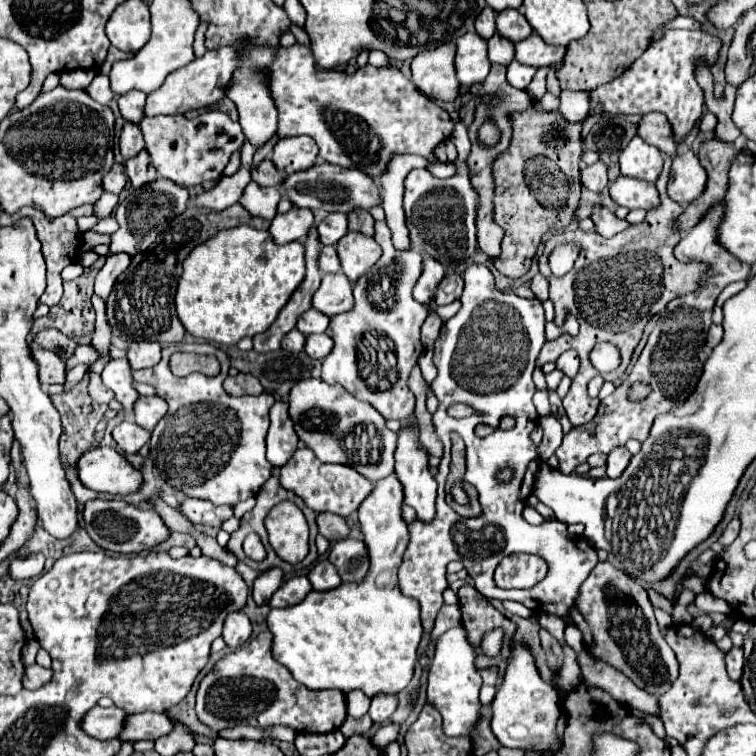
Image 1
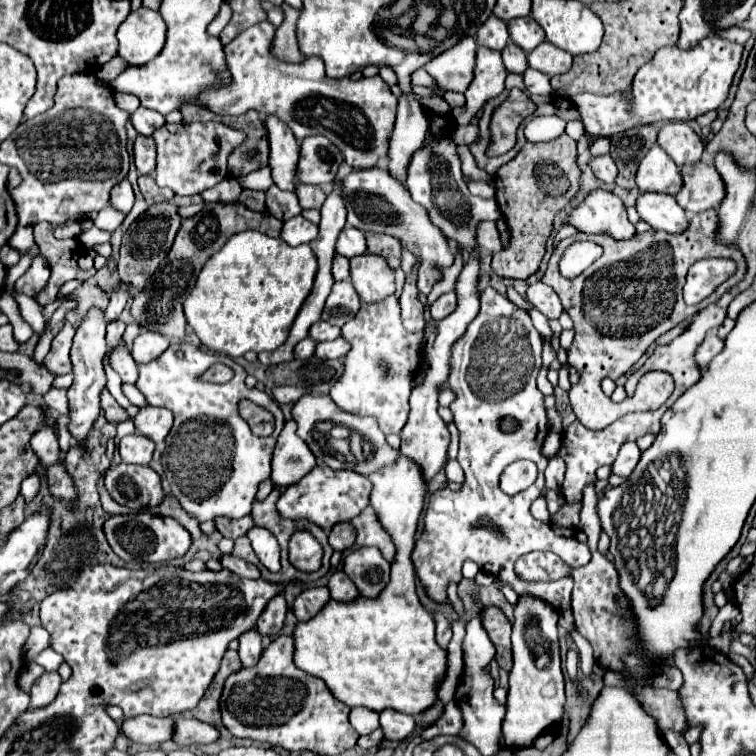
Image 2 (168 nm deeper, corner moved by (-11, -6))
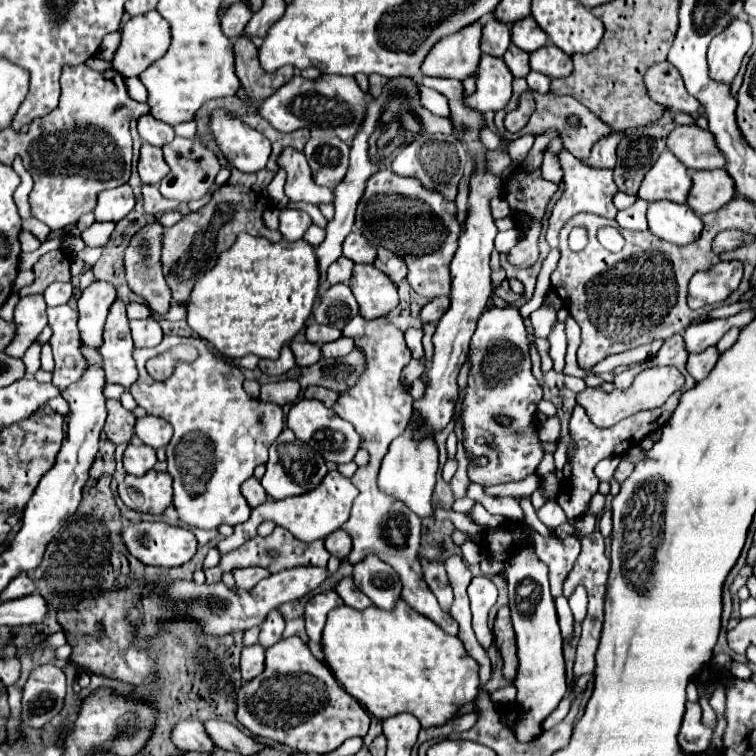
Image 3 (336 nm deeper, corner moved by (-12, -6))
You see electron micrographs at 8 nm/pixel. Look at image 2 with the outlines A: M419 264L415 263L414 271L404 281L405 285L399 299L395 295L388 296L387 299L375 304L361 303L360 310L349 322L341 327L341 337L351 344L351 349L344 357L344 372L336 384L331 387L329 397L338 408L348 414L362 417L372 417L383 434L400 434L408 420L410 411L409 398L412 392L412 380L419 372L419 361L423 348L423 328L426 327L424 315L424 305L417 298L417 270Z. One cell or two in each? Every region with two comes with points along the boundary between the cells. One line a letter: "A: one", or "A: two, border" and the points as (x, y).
A: two, border (398, 299), (402, 327), (407, 331), (421, 332)

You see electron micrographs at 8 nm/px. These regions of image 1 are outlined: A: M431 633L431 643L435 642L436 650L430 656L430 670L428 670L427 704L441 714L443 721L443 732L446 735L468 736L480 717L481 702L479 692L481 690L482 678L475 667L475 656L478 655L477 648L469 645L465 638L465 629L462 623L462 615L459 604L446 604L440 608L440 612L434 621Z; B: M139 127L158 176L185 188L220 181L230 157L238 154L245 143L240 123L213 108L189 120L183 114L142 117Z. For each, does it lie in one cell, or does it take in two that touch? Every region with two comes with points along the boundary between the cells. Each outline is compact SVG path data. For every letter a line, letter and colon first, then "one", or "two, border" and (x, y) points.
A: two, border (460, 625), (450, 627), (436, 642)
B: one

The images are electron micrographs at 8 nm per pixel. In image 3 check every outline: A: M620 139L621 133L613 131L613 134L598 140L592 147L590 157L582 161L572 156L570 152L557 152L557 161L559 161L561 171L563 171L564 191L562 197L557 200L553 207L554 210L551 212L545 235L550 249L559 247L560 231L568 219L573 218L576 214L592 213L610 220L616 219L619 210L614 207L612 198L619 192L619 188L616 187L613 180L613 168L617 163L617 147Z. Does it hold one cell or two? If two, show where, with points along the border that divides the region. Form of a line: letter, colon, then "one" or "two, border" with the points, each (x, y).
A: two, border (580, 161), (589, 166), (612, 170)

